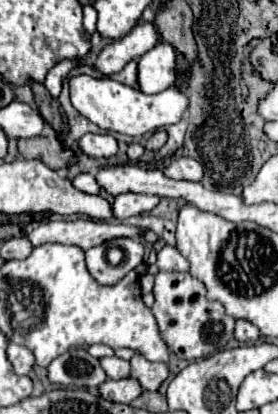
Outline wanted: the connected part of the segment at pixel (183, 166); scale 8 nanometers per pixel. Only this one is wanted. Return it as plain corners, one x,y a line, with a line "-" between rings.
178,157
170,165
164,167
164,173
172,179
186,179
186,181
200,181
202,179
202,165
190,157

